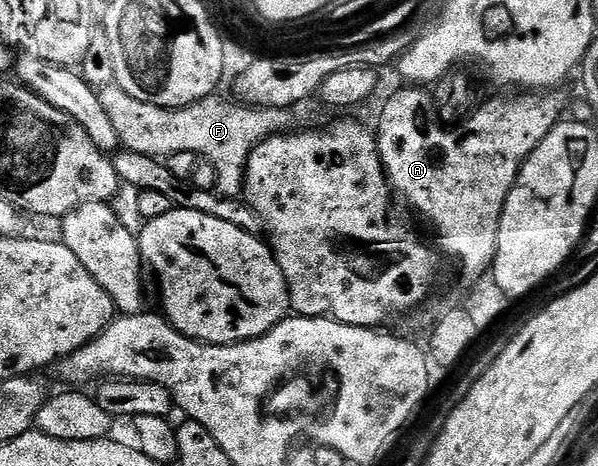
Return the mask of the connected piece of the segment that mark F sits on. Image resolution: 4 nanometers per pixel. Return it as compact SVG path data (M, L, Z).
M118 86L99 89L99 93L102 106L120 131L127 151L157 158L167 158L182 150L201 153L210 158L216 168L215 191L229 198L241 195L244 171L253 150L266 136L275 136L293 127L293 113L289 109L257 108L243 102L231 104L228 100L219 100L216 94L184 108L163 108L130 98L130 94Z

